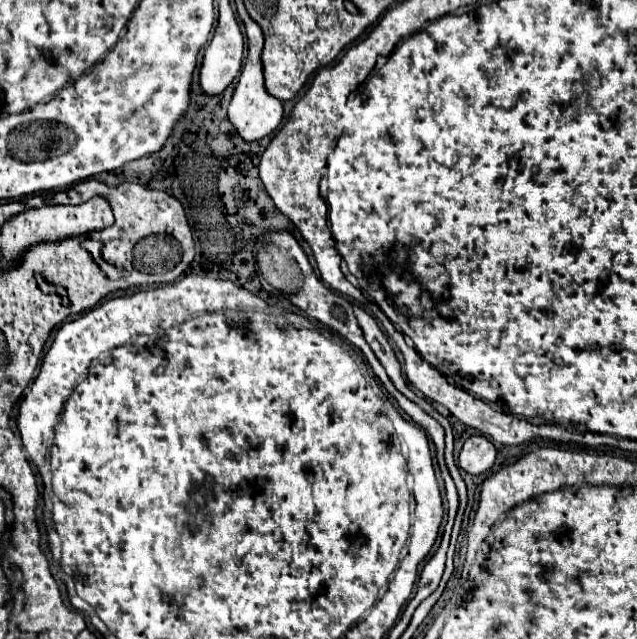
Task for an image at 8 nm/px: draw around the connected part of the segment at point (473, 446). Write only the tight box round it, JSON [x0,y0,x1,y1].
[458,434,496,474]

